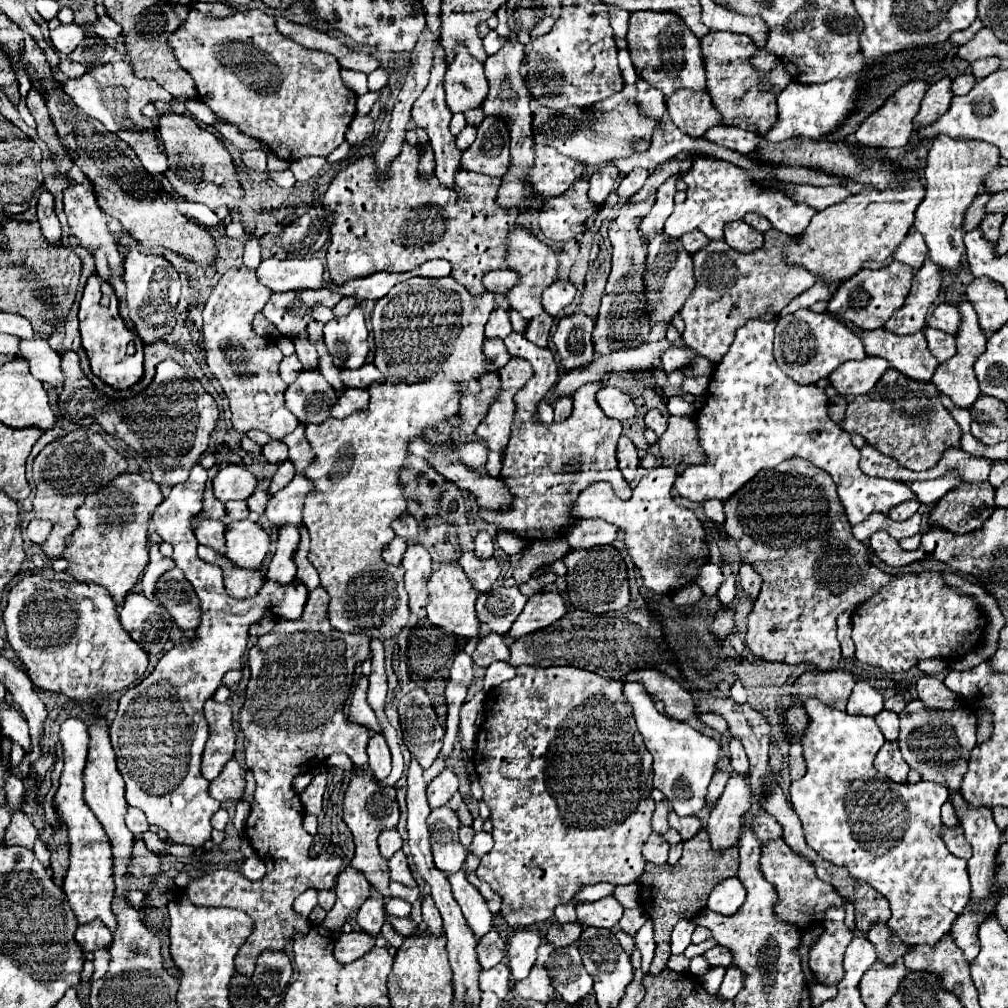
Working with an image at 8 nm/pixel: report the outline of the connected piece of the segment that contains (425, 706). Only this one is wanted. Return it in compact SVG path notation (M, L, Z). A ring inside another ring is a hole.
M413 689L399 701L397 711L407 749L423 769L429 769L445 737L445 729L439 725L431 699L423 689Z

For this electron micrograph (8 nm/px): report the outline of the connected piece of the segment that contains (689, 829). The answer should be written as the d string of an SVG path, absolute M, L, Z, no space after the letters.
M675 811L669 813L669 825L681 833L683 841L691 839L701 829L699 817L679 817Z

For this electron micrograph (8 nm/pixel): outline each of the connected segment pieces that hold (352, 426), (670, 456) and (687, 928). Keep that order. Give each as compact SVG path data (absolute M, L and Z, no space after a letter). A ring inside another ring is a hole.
M451 275L447 277L437 277L437 279L431 279L431 277L411 277L411 279L405 279L401 281L399 285L395 285L391 289L391 293L387 293L387 297L381 297L379 301L375 301L375 309L371 313L371 325L373 325L373 341L375 341L375 355L373 355L373 365L385 375L385 381L383 385L371 385L369 389L369 407L367 409L359 409L355 413L351 413L349 417L345 419L329 419L321 425L307 425L305 429L305 437L309 439L313 451L315 451L315 463L305 471L305 475L315 483L315 493L307 497L305 501L305 509L303 509L303 523L305 527L309 529L309 535L311 535L311 551L309 551L309 561L311 565L317 569L319 577L321 577L321 587L329 593L331 601L329 601L329 621L333 625L333 629L339 629L339 631L345 631L345 633L367 633L367 637L377 637L381 641L387 641L395 635L399 635L405 627L407 627L407 621L409 621L409 607L407 607L407 591L403 587L403 567L391 567L389 563L385 563L381 559L381 551L383 547L395 537L393 529L391 529L391 523L403 515L407 511L407 501L405 501L405 489L403 485L399 483L399 473L409 457L409 443L413 439L425 439L425 431L427 427L437 427L439 423L451 419L451 417L457 417L459 413L459 401L463 397L461 391L469 391L471 395L479 395L481 391L481 385L479 385L479 377L487 373L487 365L489 361L483 357L483 351L481 351L481 345L485 341L485 335L483 335L483 327L489 319L489 313L495 309L495 301L493 301L493 295L491 293L485 293L481 297L475 297L471 293L467 293L463 289L463 285L459 285Z
M669 417L669 427L659 439L665 465L685 467L703 461L703 451L697 443L697 425L693 417Z
M683 919L675 925L671 933L671 953L683 953L691 945L691 933L695 927L697 925L693 923L693 919Z

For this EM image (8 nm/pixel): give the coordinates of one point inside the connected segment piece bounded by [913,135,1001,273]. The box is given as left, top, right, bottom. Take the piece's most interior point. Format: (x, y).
(955, 168)

